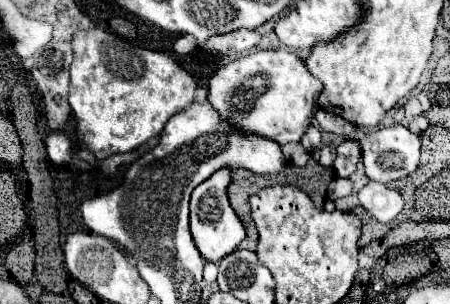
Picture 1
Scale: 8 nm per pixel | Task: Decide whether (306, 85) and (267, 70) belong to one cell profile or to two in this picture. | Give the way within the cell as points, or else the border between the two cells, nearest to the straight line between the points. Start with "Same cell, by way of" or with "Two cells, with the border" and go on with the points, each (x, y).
Same cell, by way of (288, 75)

